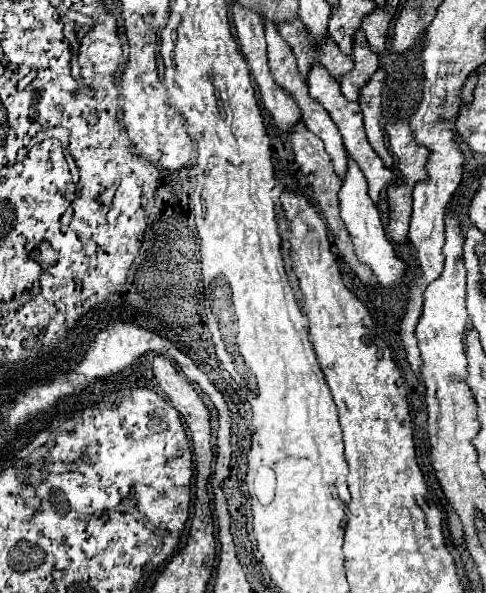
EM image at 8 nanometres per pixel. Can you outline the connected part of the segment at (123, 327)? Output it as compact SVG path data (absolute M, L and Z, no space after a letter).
M115 321L115 323L109 323L107 327L103 327L95 335L95 339L89 343L89 347L85 351L85 357L71 371L83 375L87 381L95 381L99 377L105 377L105 375L111 375L111 373L117 373L117 371L129 367L135 361L135 357L141 357L143 353L149 353L149 351L165 355L165 357L171 355L175 359L175 363L181 367L181 373L189 381L195 381L201 387L201 391L215 391L215 389L211 389L209 379L201 373L201 369L197 369L197 365L193 365L193 361L189 359L189 355L185 355L179 347L175 347L173 343L169 343L169 339L161 337L159 333L143 329L143 327L139 327L135 323L129 323L129 321Z

